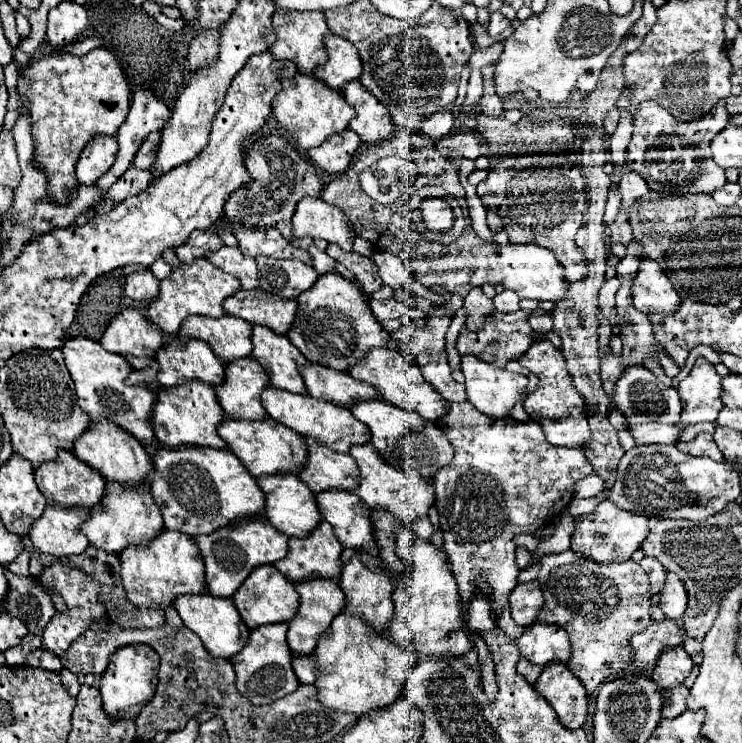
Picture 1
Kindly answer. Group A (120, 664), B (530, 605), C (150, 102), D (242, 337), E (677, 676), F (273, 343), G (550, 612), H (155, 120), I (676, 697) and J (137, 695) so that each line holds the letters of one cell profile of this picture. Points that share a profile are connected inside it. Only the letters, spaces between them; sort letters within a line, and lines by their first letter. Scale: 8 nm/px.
A J
B
C H
D
E
F
G
I

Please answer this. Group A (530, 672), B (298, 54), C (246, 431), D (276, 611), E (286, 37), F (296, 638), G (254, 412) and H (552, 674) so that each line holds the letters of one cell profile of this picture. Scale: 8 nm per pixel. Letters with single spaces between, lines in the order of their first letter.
A
B E
C
D
F
G
H

